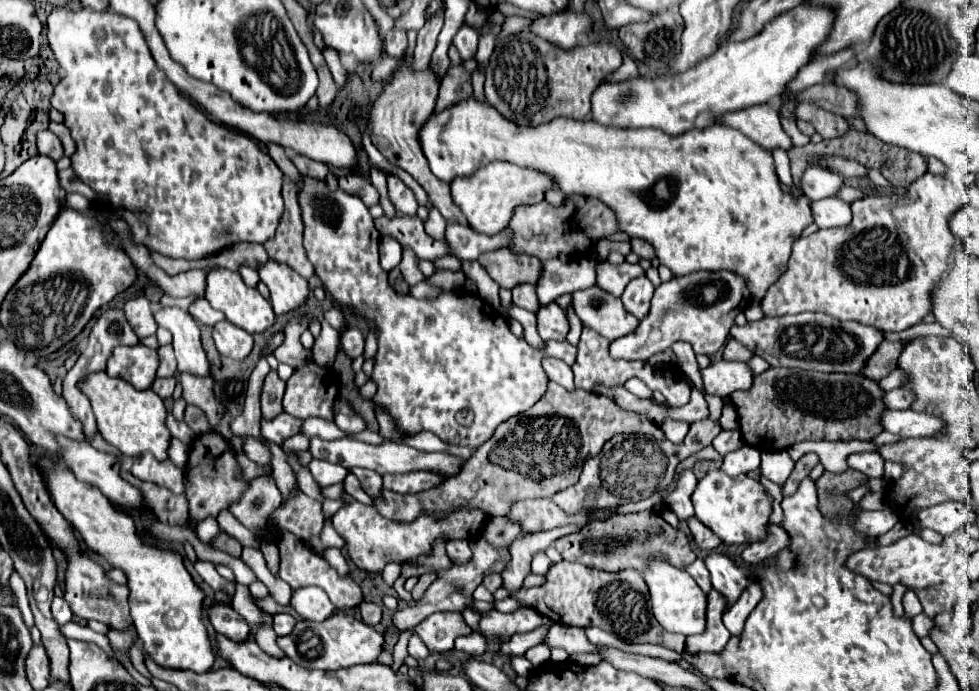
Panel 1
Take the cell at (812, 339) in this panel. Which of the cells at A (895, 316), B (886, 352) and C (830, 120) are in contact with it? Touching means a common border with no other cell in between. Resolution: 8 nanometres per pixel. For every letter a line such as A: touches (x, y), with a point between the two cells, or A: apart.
A: touches (829, 315)
B: touches (872, 355)
C: apart

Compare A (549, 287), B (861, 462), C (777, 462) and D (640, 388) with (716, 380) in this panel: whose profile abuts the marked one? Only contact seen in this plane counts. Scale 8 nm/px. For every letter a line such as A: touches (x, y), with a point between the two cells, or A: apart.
A: apart
B: apart
C: apart
D: apart

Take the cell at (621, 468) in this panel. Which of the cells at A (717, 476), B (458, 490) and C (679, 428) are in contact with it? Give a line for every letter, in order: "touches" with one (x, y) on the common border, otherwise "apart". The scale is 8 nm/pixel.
A: apart
B: touches (599, 452)
C: touches (682, 441)

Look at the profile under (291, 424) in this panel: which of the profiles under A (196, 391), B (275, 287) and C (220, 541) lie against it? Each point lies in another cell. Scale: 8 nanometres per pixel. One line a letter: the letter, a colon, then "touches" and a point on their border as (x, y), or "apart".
A: apart
B: apart
C: apart

